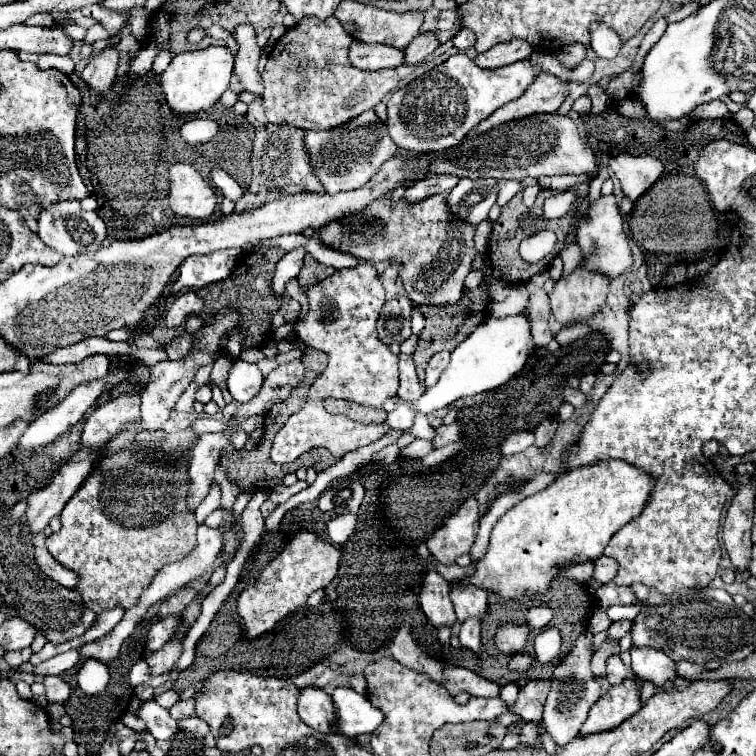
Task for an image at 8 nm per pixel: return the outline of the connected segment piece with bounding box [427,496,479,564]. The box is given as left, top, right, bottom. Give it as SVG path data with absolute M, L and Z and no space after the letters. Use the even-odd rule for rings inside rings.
M469 496L459 510L431 534L427 540L429 552L441 562L441 564L453 564L457 556L467 554L473 546L473 540L477 536L479 528L479 508L475 496Z

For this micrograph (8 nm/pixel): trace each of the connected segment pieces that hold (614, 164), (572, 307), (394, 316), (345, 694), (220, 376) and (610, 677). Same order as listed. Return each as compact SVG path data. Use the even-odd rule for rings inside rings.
M611 156L611 170L617 174L623 194L635 202L663 172L663 164L653 156Z
M583 260L569 276L561 276L549 294L551 312L561 324L573 324L599 312L607 296L609 278L601 272L587 270Z
M405 296L391 298L383 304L377 320L377 334L385 344L401 344L411 336L411 310L413 302Z
M335 688L331 694L333 706L335 706L335 720L333 720L333 732L339 732L343 736L355 738L361 734L371 734L375 728L381 726L383 714L381 710L373 708L371 702L357 694L351 688Z
M219 356L219 358L213 362L213 370L211 370L211 378L209 378L209 382L211 382L211 384L217 384L217 386L221 388L223 398L225 398L225 402L227 402L227 404L229 404L229 402L233 402L231 394L227 392L227 372L229 372L231 362L233 362L233 360L231 360L231 358L227 358L227 356Z
M619 656L607 658L607 682L609 684L621 684L625 678L637 678L631 668L627 668Z

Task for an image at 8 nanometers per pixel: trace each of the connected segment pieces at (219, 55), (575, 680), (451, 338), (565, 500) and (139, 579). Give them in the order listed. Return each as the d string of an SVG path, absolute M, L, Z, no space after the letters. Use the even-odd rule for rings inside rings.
M209 46L203 50L177 54L167 70L161 74L161 86L165 98L177 114L191 114L211 108L221 94L229 88L229 80L233 74L233 54L227 46Z
M583 632L575 646L559 660L559 664L553 668L551 674L551 690L545 702L543 710L543 722L557 742L557 746L565 746L573 740L573 736L579 734L579 728L587 720L589 708L599 700L601 696L601 686L597 678L591 672L591 656L593 656L593 642L591 642L591 632Z
M477 286L475 290L463 290L463 296L455 304L445 306L417 306L419 312L425 316L425 328L419 334L417 350L413 354L413 360L423 366L431 354L444 350L457 348L473 330L483 322L483 316L487 316L487 300L483 296L483 288Z
M605 460L601 464L591 464L563 472L551 486L537 492L535 496L521 500L495 524L491 532L489 550L477 562L477 572L473 578L469 578L469 582L475 586L483 586L487 592L495 592L503 598L545 594L559 566L599 558L611 536L643 512L653 492L653 486L655 478L651 474L643 472L633 464L625 464L623 460Z
M159 430L159 434L139 434L137 440L129 444L129 448L103 460L65 504L59 516L63 524L61 530L47 538L45 546L53 554L53 558L81 576L81 582L75 590L81 592L83 602L97 614L111 610L117 604L129 610L165 564L185 558L195 546L197 522L195 514L187 510L185 502L189 478L187 468L183 466L183 458L179 458L179 466L165 466L163 462L155 460L155 456L163 454L159 450L163 434L163 430Z

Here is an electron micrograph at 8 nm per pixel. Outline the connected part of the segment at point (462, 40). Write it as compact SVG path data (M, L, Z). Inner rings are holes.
M463 28L463 30L453 38L453 46L455 46L457 50L473 48L473 46L475 46L475 32L469 30L469 28Z

